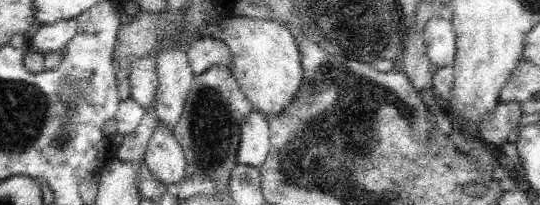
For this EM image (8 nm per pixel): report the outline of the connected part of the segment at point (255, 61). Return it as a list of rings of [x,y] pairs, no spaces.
[[[234,16],[221,19],[219,24],[209,23],[204,33],[221,39],[229,47],[232,56],[229,69],[254,111],[265,116],[277,115],[293,101],[303,83],[303,65],[299,45],[289,26],[277,20]]]

